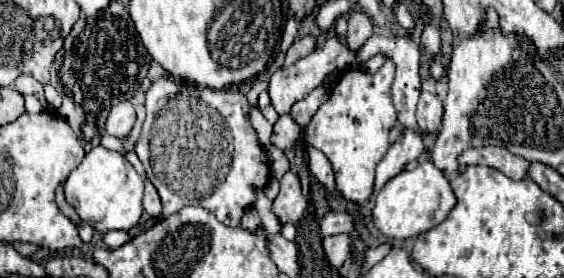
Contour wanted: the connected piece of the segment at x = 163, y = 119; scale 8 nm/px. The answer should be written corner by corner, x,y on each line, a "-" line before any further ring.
159,77
147,91
145,99
147,117
141,137
135,145
135,153
141,159
147,179
159,191
163,211
159,219
165,219
185,205
199,205
209,209
223,225
239,227
243,213
255,203
257,189
269,183
271,171
267,155
257,141
257,135
249,123
249,103
241,91
215,91
201,89
193,83
181,83
171,77

